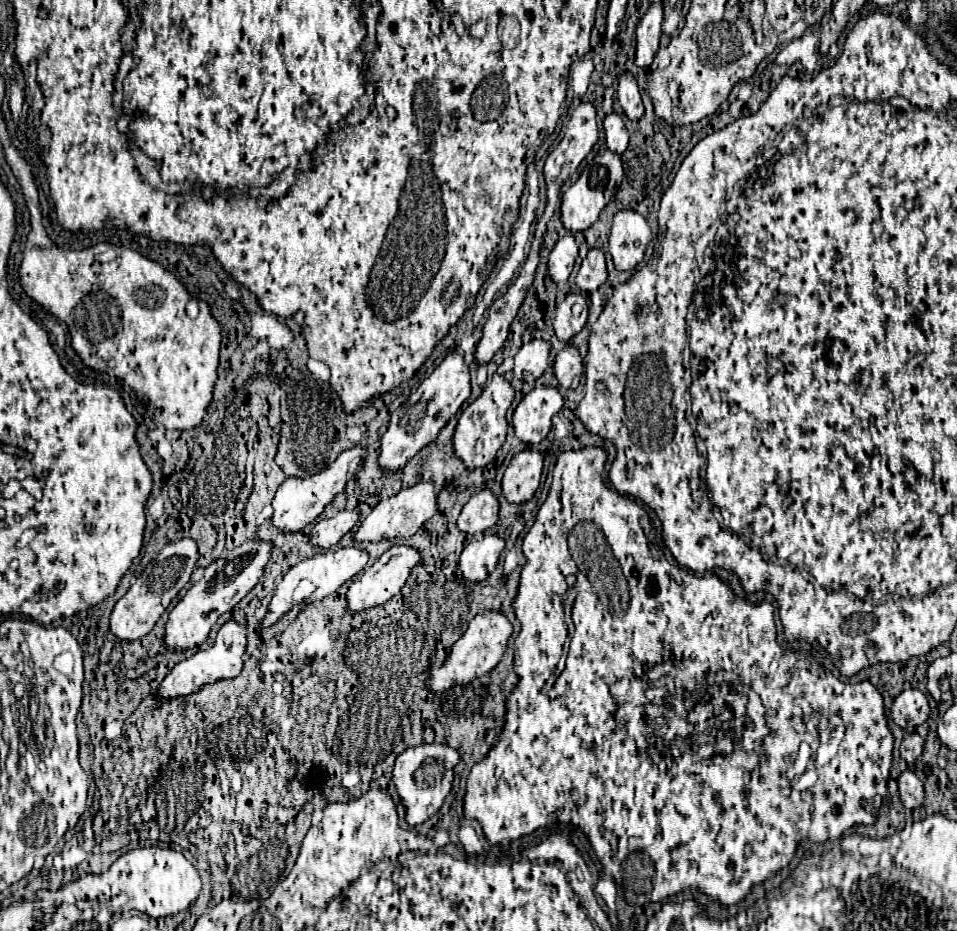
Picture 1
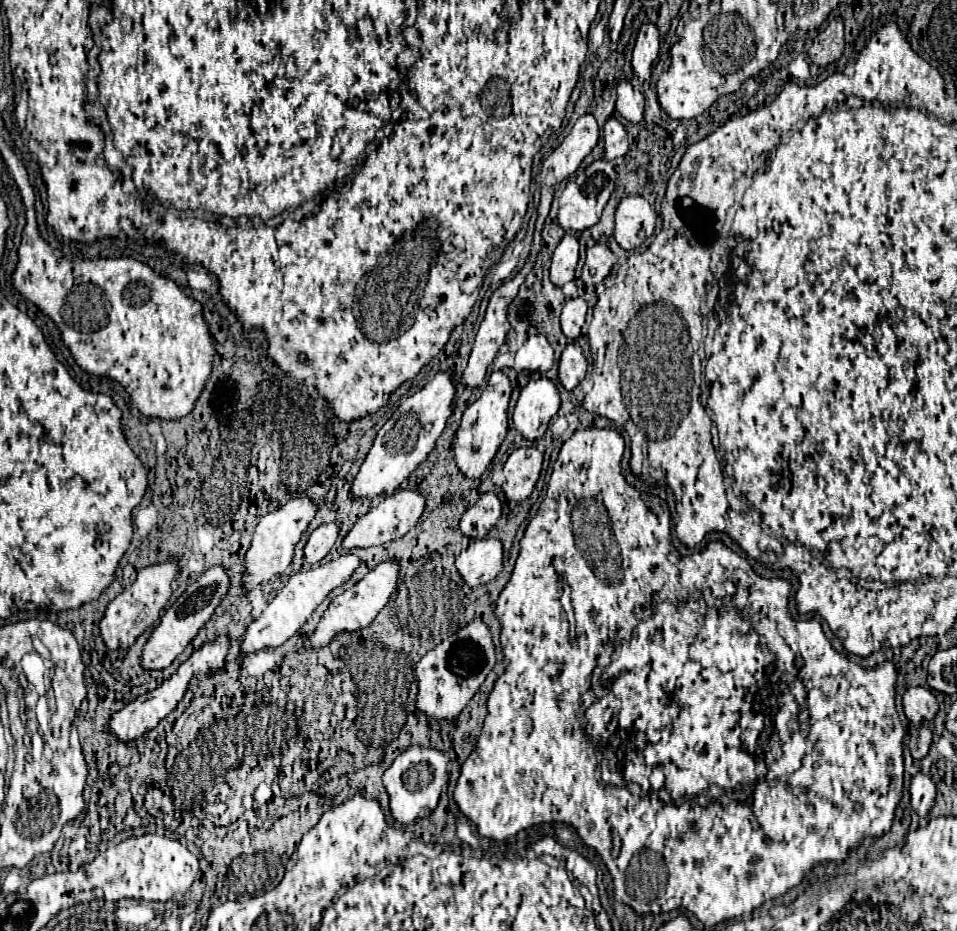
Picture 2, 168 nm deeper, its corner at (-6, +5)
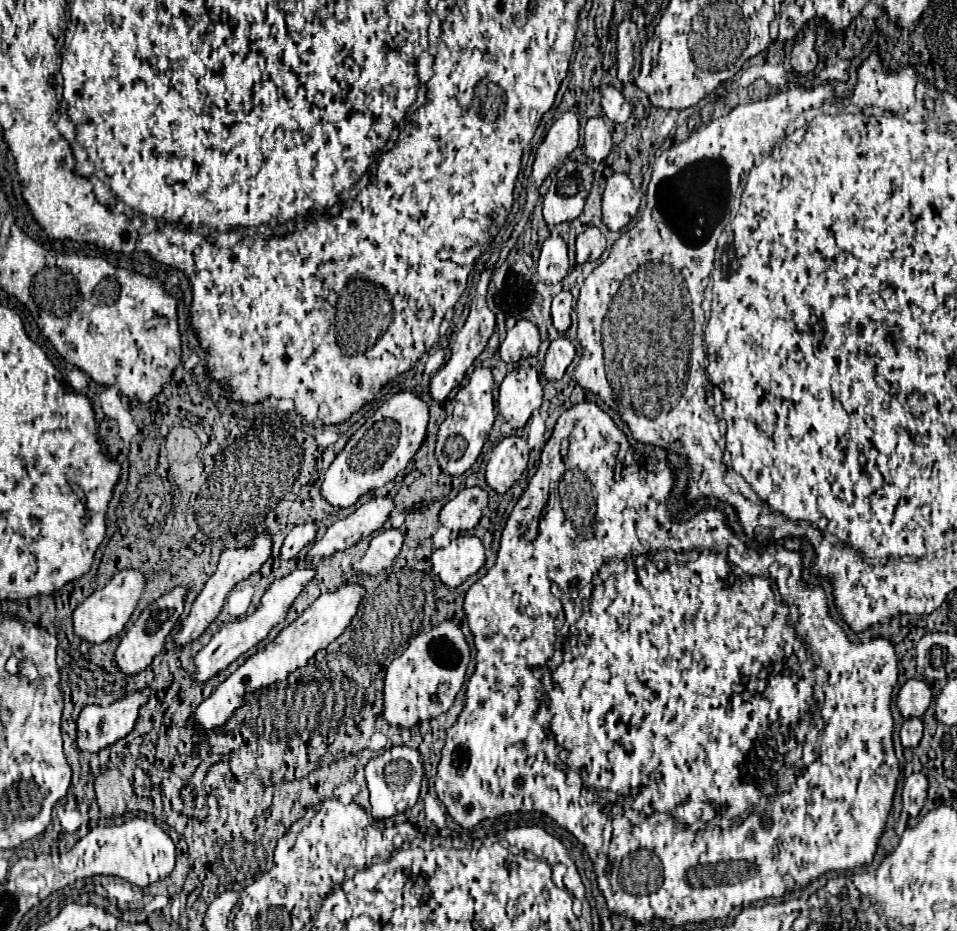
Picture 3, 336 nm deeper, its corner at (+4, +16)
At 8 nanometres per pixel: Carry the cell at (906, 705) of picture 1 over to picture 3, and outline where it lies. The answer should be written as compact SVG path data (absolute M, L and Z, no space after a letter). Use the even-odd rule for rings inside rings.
M908 680L898 694L898 708L904 718L922 718L932 702L932 692L922 680Z

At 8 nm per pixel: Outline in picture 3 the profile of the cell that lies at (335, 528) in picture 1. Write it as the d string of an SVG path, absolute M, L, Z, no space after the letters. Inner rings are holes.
M302 524L302 526L294 526L288 536L284 538L284 544L280 548L280 560L290 560L296 558L298 552L308 546L316 536L316 526L314 524Z

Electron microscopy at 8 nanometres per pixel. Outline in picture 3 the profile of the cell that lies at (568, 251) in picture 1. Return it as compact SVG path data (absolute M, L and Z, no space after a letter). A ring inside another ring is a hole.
M552 234L542 244L536 276L544 284L556 284L566 274L568 274L568 250L566 250L566 242L558 234Z

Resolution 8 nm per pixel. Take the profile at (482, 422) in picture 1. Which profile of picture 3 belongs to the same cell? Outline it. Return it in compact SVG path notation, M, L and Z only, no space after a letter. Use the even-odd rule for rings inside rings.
M476 368L472 376L468 378L468 384L458 390L454 396L452 410L446 406L446 420L442 422L438 436L436 436L436 460L444 474L464 474L470 470L470 466L476 462L476 458L482 452L482 446L490 434L490 428L494 424L494 398L492 398L492 372L488 368Z

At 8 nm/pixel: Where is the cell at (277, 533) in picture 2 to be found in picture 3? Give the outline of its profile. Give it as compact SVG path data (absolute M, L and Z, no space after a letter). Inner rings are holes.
M260 534L254 542L254 546L250 548L226 548L220 556L220 564L218 564L218 570L210 576L210 580L204 584L204 588L200 590L200 594L196 596L196 600L192 602L192 608L190 608L190 614L182 620L182 628L172 636L174 644L176 646L184 646L188 642L194 642L198 640L204 630L218 618L222 606L224 606L224 600L228 596L228 592L238 584L242 582L244 578L248 578L252 572L260 570L260 566L270 558L270 548L272 548L272 540L266 536L266 534Z

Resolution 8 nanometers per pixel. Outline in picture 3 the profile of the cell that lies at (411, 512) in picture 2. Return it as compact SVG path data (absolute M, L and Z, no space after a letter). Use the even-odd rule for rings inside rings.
M390 496L384 498L372 498L366 504L362 504L354 514L350 514L344 520L334 522L326 534L316 540L308 554L306 560L312 562L314 556L332 556L340 550L346 550L350 546L354 546L358 540L370 536L372 532L380 530L382 524L386 522L388 514L394 508L394 500Z

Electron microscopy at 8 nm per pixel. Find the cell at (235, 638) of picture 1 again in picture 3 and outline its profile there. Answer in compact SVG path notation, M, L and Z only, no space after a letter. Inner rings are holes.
M144 688L110 706L86 706L76 720L78 750L96 754L98 750L124 738L134 728L138 710L148 702L148 696L150 690Z

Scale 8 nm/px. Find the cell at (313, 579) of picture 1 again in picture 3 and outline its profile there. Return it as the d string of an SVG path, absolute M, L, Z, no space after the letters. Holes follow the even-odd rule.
M306 566L306 568L296 568L292 574L288 574L286 578L282 580L276 580L270 590L262 596L262 602L260 602L260 608L252 614L252 616L246 616L246 618L238 618L234 622L228 622L220 628L220 632L216 632L212 636L212 640L194 656L194 666L196 666L196 672L192 674L192 680L198 682L198 684L204 684L208 682L210 678L214 678L218 672L222 672L224 668L228 668L236 658L240 658L244 652L248 652L250 648L254 648L258 642L262 642L268 632L272 630L274 624L278 624L286 612L288 612L288 606L294 602L294 598L302 592L304 584L308 580L312 580L316 576L316 570Z

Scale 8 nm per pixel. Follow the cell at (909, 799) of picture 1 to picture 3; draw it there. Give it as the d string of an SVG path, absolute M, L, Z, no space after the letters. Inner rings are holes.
M912 774L908 776L904 790L902 790L902 804L904 810L916 818L926 802L926 792L928 792L928 780L924 774Z

